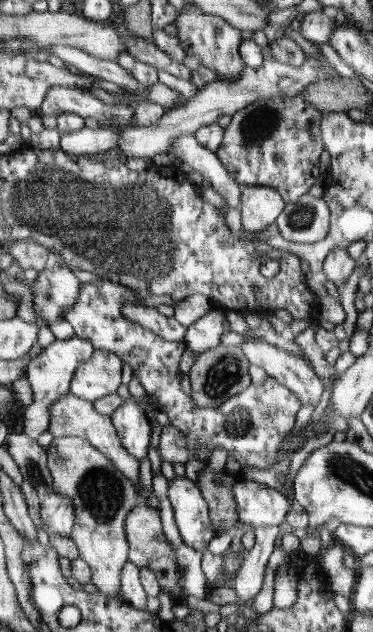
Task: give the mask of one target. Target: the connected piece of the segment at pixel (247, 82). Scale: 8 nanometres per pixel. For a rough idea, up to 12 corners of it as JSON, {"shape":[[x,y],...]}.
{"shape":[[267,57],[232,82],[216,80],[154,125],[125,128],[115,149],[147,161],[177,137],[269,97],[294,97],[320,63]]}

